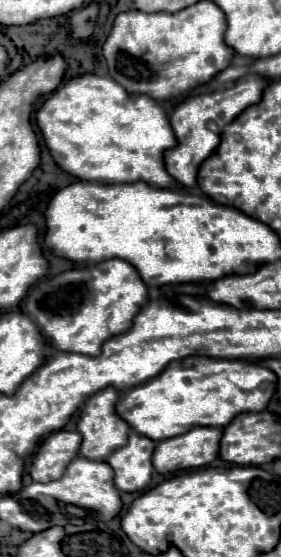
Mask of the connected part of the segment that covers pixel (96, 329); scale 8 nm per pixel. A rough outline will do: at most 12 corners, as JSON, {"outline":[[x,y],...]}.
{"outline":[[124,259],[38,281],[26,309],[54,349],[98,355],[148,289]]}

